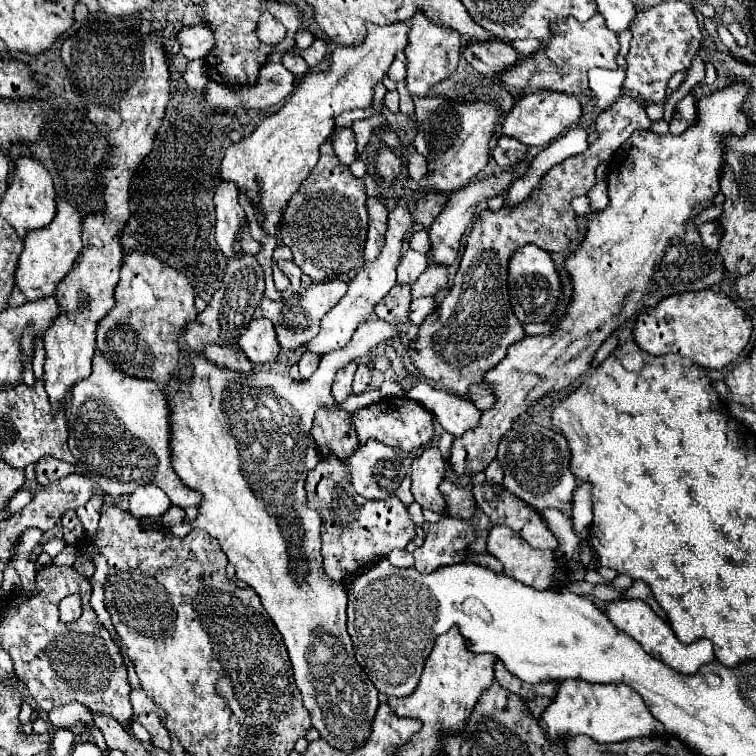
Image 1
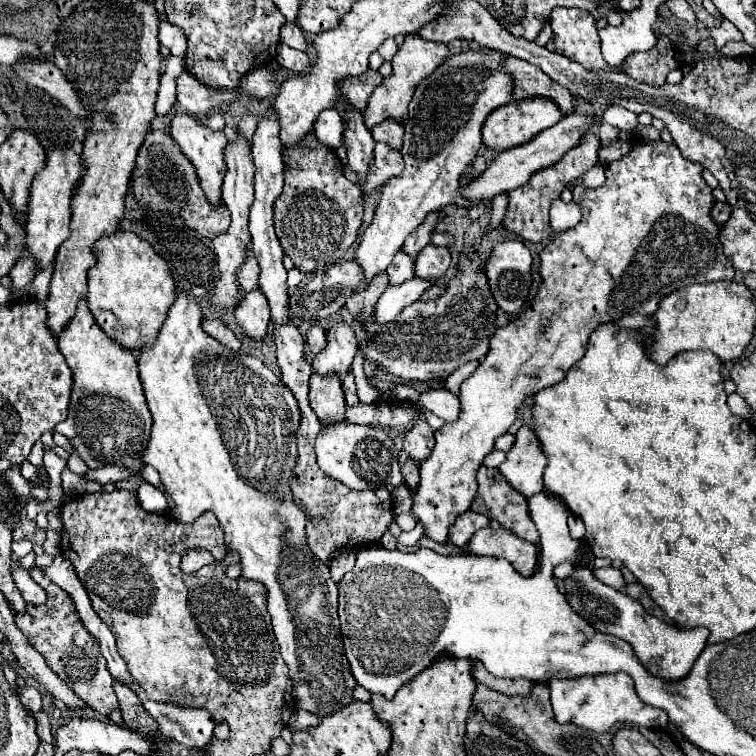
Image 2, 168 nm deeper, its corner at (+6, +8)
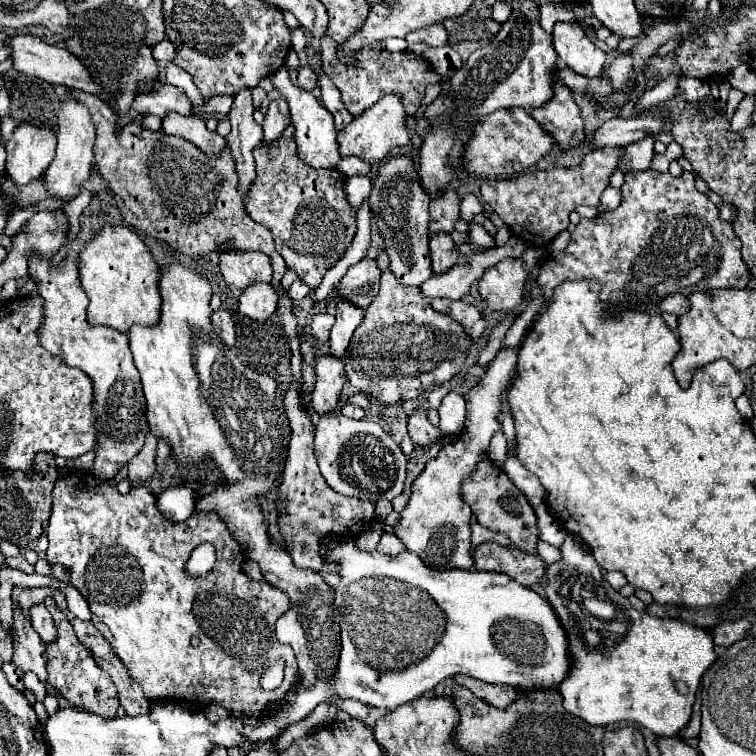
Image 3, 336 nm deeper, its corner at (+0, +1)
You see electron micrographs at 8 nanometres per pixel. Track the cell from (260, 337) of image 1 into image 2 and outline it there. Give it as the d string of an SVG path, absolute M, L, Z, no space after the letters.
M260 289L246 293L244 299L238 303L234 317L246 335L262 341L266 337L266 327L270 323L270 311L264 293Z

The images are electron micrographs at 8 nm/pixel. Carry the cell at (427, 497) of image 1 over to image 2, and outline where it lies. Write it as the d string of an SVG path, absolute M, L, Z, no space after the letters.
M420 419L406 433L406 437L404 437L404 451L412 459L422 461L422 459L426 459L426 455L430 455L432 449L434 449L434 431L430 429L430 425L424 419Z

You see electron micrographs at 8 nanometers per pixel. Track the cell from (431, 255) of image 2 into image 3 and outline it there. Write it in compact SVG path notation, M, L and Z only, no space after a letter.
M448 234L432 236L430 238L430 258L432 258L434 274L448 272L458 260L458 250L454 246L454 240Z

